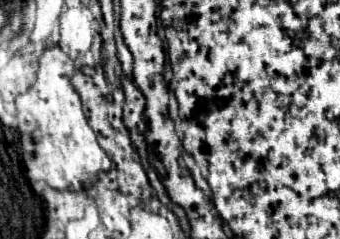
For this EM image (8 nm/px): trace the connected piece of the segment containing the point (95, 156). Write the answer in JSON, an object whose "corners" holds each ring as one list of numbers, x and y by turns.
{"corners":[[59,46,43,52,39,60,39,72,35,84,21,96,17,96,19,134,23,148,23,162,29,180,43,180,55,190,81,192,89,190,99,174,109,172,111,160,97,144,97,138,87,124,81,110,81,98,71,86,75,66]]}

